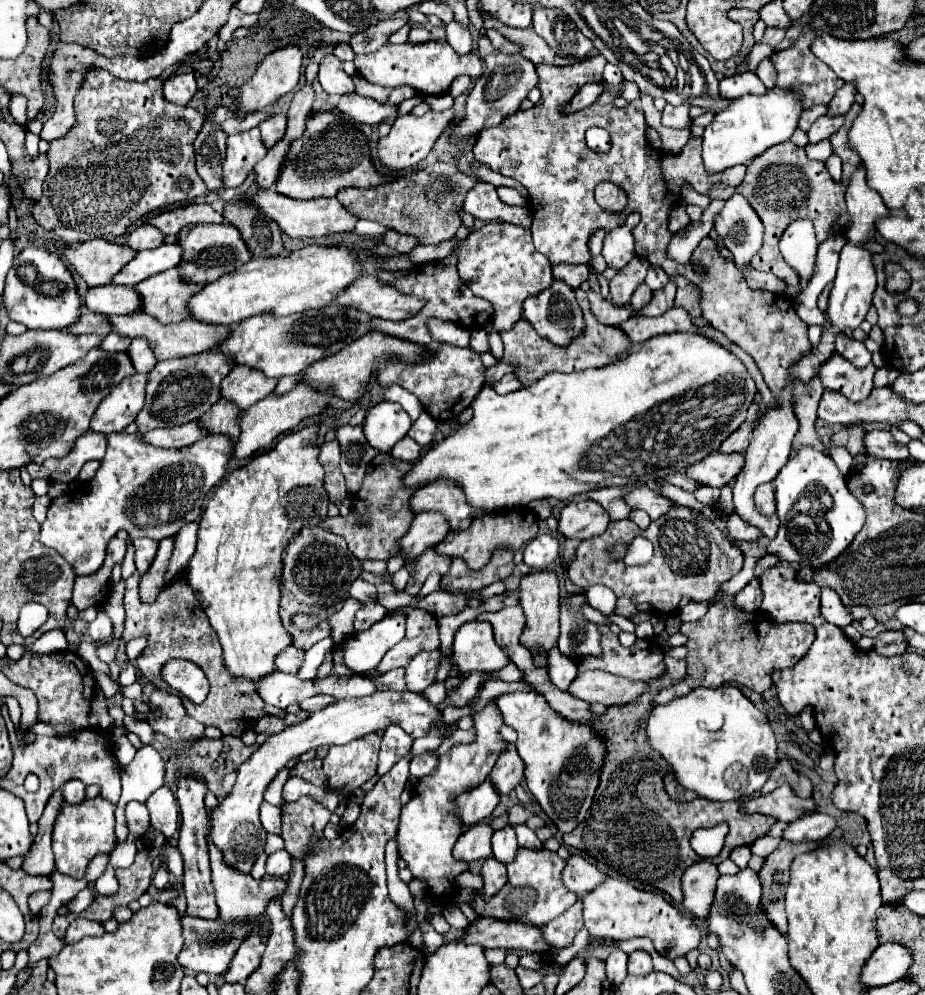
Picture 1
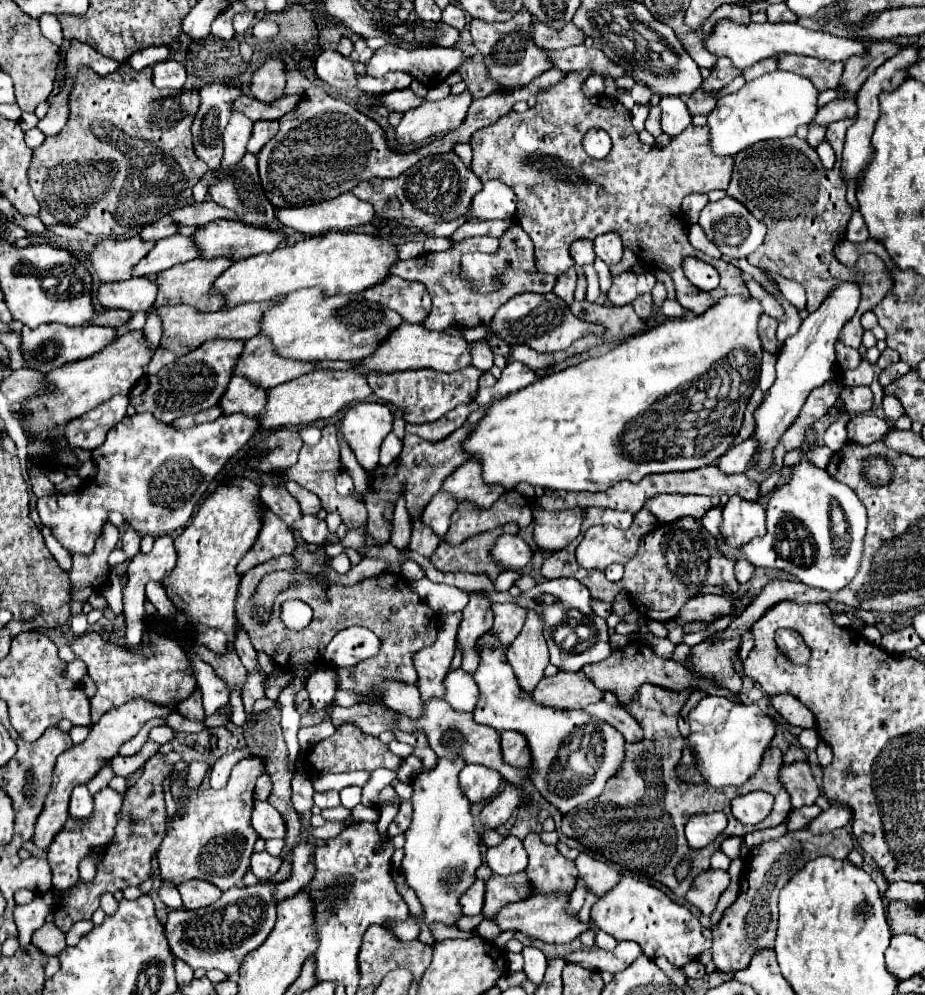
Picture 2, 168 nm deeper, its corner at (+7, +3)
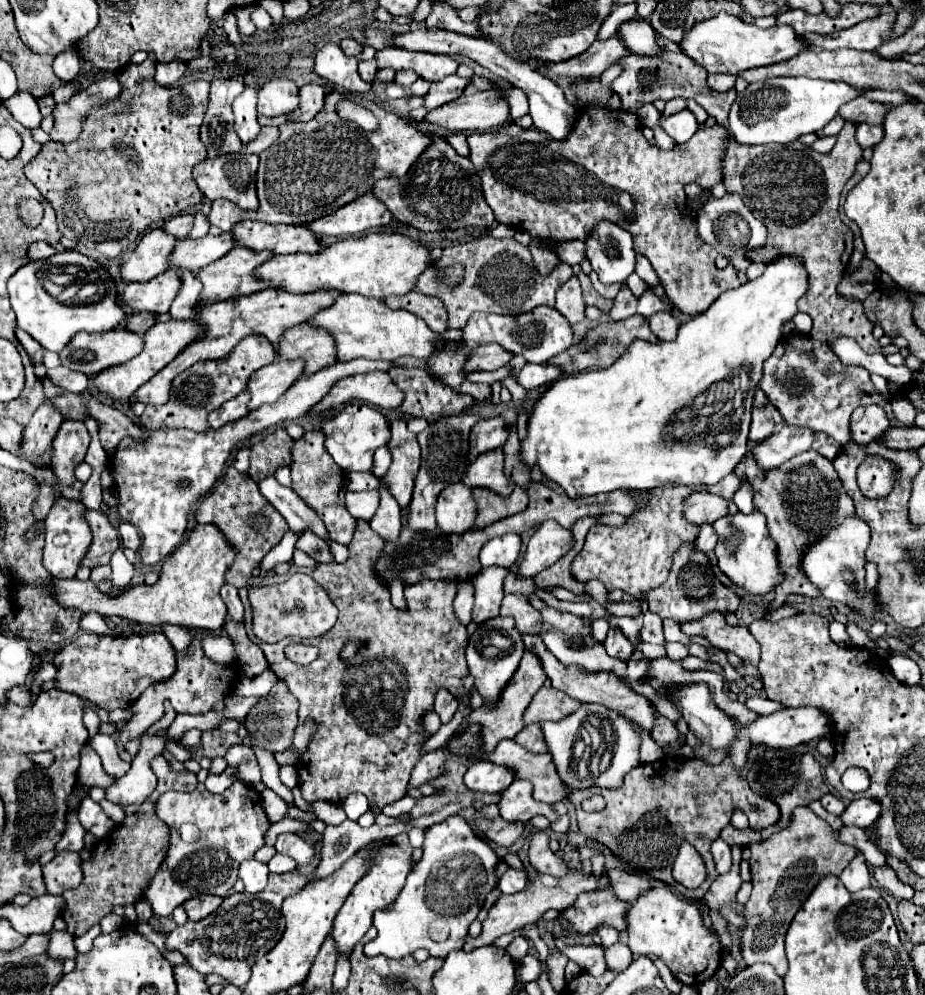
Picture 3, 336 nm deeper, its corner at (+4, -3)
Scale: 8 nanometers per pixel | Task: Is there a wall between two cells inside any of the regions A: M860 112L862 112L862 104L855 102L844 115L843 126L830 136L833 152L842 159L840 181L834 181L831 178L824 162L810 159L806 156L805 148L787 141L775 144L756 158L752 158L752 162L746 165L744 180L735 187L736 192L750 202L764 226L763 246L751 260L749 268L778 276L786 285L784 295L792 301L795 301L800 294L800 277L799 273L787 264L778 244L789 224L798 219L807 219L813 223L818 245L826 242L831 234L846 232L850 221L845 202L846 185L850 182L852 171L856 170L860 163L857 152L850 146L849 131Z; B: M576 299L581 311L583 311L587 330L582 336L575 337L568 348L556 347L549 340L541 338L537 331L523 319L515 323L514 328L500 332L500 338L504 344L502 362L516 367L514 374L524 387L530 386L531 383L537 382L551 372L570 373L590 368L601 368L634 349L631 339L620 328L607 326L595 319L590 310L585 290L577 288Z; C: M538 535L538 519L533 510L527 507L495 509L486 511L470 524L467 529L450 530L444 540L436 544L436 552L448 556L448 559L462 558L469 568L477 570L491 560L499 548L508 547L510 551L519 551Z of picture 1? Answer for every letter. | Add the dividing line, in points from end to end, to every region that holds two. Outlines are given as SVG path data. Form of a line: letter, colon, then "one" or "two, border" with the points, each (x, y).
A: one
B: one
C: one

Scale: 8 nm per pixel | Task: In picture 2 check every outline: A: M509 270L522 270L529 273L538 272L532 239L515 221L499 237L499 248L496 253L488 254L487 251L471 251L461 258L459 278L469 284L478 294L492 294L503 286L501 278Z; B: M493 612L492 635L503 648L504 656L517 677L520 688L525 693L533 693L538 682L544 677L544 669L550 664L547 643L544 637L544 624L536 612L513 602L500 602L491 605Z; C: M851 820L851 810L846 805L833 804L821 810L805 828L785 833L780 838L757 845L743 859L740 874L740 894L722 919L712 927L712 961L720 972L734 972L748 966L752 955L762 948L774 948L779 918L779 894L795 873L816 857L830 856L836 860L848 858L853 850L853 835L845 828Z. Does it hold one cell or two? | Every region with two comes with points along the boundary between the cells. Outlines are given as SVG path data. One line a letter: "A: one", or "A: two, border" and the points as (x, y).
A: one
B: two, border (527, 608), (521, 628), (504, 653)
C: two, border (804, 828), (816, 834), (828, 832), (839, 827), (844, 828)

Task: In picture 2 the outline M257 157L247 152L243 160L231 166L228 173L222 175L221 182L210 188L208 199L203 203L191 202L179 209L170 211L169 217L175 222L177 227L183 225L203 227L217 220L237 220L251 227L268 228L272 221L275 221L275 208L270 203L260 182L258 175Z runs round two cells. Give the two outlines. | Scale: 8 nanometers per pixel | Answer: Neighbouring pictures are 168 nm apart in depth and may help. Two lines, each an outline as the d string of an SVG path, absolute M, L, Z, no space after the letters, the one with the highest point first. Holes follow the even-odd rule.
M247 152L243 160L231 166L228 173L222 175L221 182L210 188L208 197L220 207L231 209L237 215L237 221L250 225L251 227L268 228L275 221L275 208L270 203L260 182L258 175L257 157Z
M205 199L203 203L191 202L179 209L170 211L169 217L175 222L177 227L183 225L203 227L217 220L237 220L237 215L231 209L216 205L211 199Z

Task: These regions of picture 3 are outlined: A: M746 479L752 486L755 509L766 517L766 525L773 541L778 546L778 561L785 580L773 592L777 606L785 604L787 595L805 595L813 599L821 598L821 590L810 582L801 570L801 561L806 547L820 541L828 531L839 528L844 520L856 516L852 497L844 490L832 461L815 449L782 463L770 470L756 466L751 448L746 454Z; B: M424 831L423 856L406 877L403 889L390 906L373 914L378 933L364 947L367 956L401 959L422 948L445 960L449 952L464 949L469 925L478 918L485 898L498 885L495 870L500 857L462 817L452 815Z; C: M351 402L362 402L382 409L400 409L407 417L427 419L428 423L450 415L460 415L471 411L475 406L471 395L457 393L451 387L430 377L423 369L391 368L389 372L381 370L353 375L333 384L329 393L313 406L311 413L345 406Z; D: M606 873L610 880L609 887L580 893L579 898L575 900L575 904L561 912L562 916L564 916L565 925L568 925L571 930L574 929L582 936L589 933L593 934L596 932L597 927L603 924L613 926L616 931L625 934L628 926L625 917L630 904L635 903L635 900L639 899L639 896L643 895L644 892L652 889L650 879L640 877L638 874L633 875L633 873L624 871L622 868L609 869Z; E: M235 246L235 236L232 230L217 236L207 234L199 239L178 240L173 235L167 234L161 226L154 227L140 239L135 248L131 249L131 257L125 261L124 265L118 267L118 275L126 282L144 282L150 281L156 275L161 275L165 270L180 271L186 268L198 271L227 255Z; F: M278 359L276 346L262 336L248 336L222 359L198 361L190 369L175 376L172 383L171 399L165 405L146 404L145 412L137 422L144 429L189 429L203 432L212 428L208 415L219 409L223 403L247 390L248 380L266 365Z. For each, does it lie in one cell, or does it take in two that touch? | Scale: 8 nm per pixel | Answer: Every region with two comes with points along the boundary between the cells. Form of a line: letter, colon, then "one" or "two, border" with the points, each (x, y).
A: one
B: one
C: two, border (388, 372), (389, 378), (403, 392), (400, 408)
D: two, border (610, 885), (615, 894), (629, 904)
E: two, border (177, 239), (169, 258), (169, 263), (173, 268)
F: one

